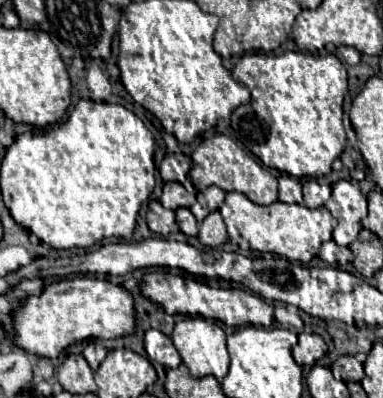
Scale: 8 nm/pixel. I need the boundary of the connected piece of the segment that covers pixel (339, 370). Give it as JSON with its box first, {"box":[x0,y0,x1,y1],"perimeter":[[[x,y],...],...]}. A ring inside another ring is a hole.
{"box":[330,356,365,382],"perimeter":[[[341,356],[330,369],[333,376],[343,382],[359,382],[365,376],[363,362],[356,356]]]}

